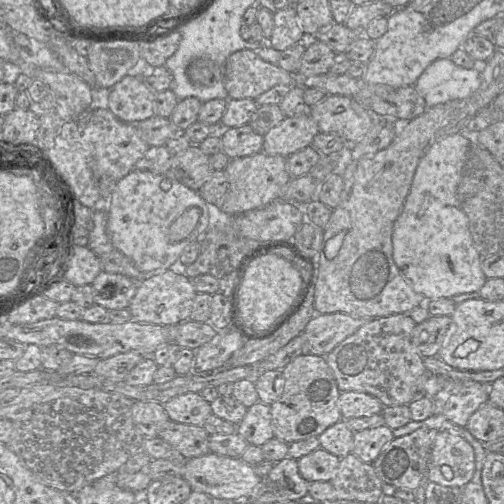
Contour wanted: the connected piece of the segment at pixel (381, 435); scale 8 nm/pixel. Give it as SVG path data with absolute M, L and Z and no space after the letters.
M386 425L355 432L353 454L363 462L373 463L393 438L392 429Z

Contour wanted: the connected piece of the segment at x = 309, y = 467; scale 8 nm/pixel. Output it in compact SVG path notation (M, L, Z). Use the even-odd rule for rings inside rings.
M319 447L297 460L299 473L308 482L330 481L338 469L340 459Z

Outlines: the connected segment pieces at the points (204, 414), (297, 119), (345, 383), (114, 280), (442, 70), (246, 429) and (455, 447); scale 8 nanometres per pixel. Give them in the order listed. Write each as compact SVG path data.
M198 392L176 396L167 401L164 408L171 421L198 426L203 426L212 413L211 403Z
M308 111L285 117L263 136L262 151L269 155L289 155L311 146L312 140L319 133L317 124Z
M394 314L371 319L335 347L326 356L326 360L334 372L339 390L373 395L384 407L409 405L416 397L422 395L423 385L429 374L424 365L424 358L412 343L412 332L415 326L415 321L408 314Z
M101 271L91 285L94 288L94 303L108 310L127 308L138 287L132 278L106 271Z
M451 58L438 59L431 63L415 82L414 87L424 98L427 108L453 100L463 100L472 95L481 85L481 72L467 69L453 62Z
M256 402L248 408L236 432L250 445L261 446L274 437L270 405Z
M439 431L429 453L426 478L442 486L463 488L475 472L475 452L459 435Z

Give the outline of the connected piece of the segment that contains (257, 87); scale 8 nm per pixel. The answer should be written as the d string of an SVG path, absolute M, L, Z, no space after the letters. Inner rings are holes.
M252 49L232 53L224 66L224 86L229 99L256 99L278 84L294 85L293 74L277 63L262 59Z

